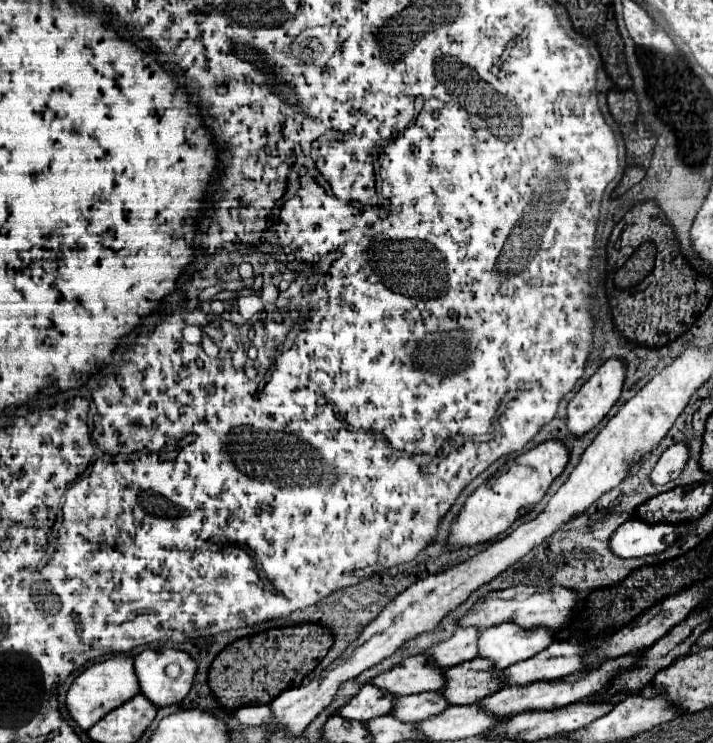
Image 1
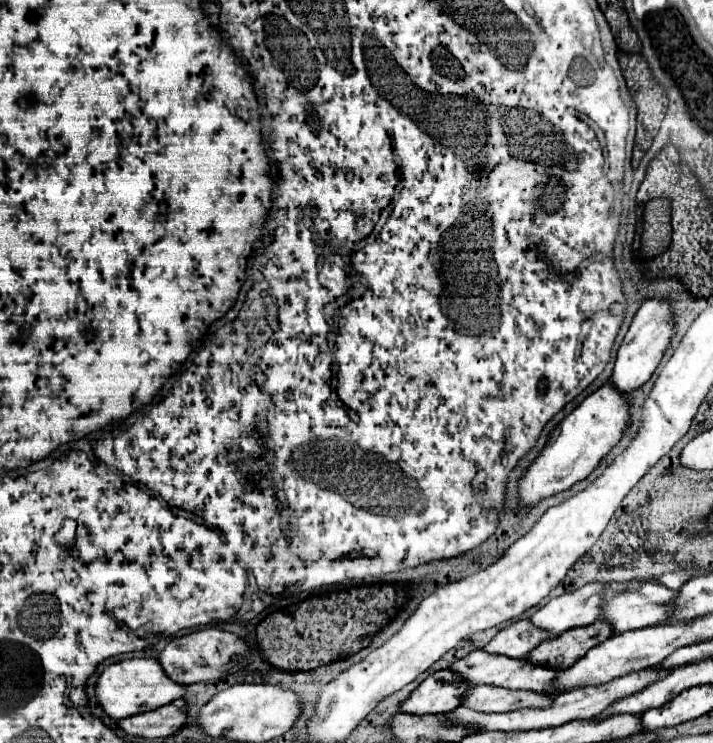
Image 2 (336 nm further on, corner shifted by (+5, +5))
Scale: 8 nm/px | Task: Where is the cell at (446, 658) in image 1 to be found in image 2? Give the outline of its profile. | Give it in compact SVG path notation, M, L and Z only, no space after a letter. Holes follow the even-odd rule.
M519 620L501 632L495 634L495 638L483 646L491 654L503 654L509 658L525 658L529 650L539 646L543 640L547 640L547 634L541 634L535 626L529 626L529 620Z

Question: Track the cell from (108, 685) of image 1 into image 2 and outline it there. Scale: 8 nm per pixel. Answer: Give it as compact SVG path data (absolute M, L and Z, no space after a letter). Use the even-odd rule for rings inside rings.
M127 658L119 660L115 664L109 664L97 684L95 684L95 698L99 706L105 710L105 714L113 720L121 720L139 712L149 712L153 708L165 706L185 694L185 688L177 682L173 682L163 670L161 664L155 658Z

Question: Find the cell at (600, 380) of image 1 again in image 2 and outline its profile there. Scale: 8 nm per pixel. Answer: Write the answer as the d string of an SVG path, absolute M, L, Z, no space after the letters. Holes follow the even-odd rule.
M647 300L643 302L643 306L637 310L629 332L625 334L619 350L617 350L617 362L611 374L611 384L623 392L629 394L631 390L637 390L639 386L643 386L651 374L655 372L669 340L673 338L673 316L671 316L671 306L665 300Z

